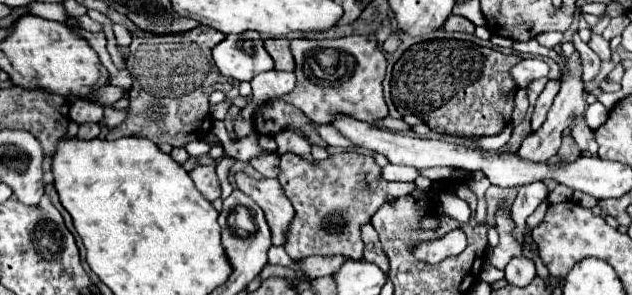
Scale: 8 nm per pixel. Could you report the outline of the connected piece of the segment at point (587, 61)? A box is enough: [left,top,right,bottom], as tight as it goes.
[573,34,601,82]

